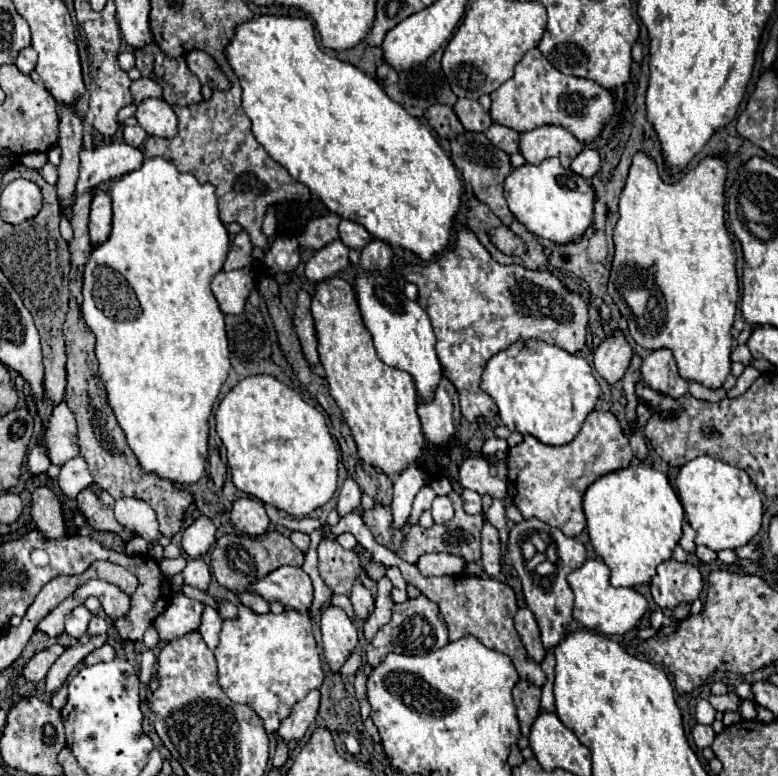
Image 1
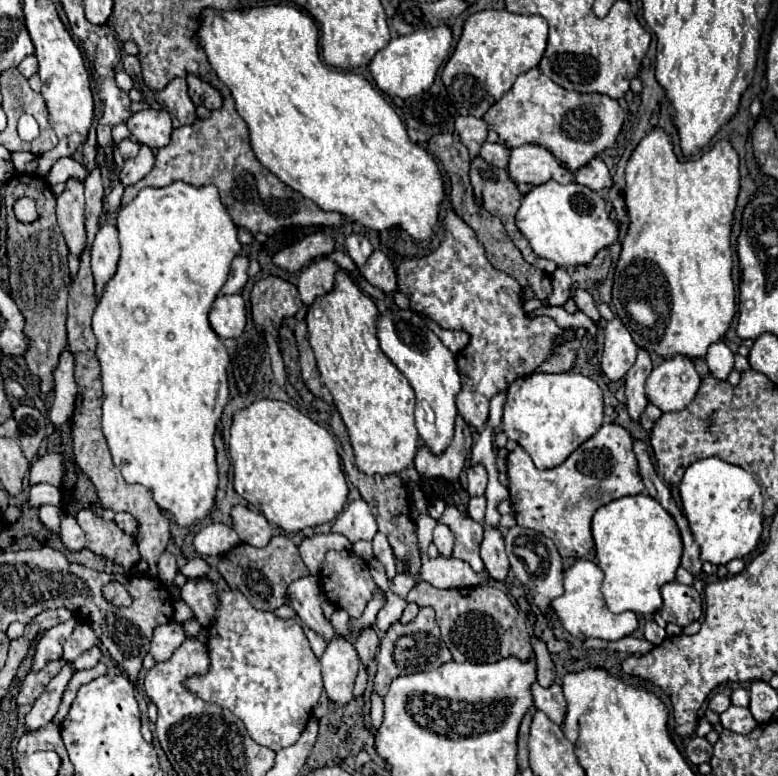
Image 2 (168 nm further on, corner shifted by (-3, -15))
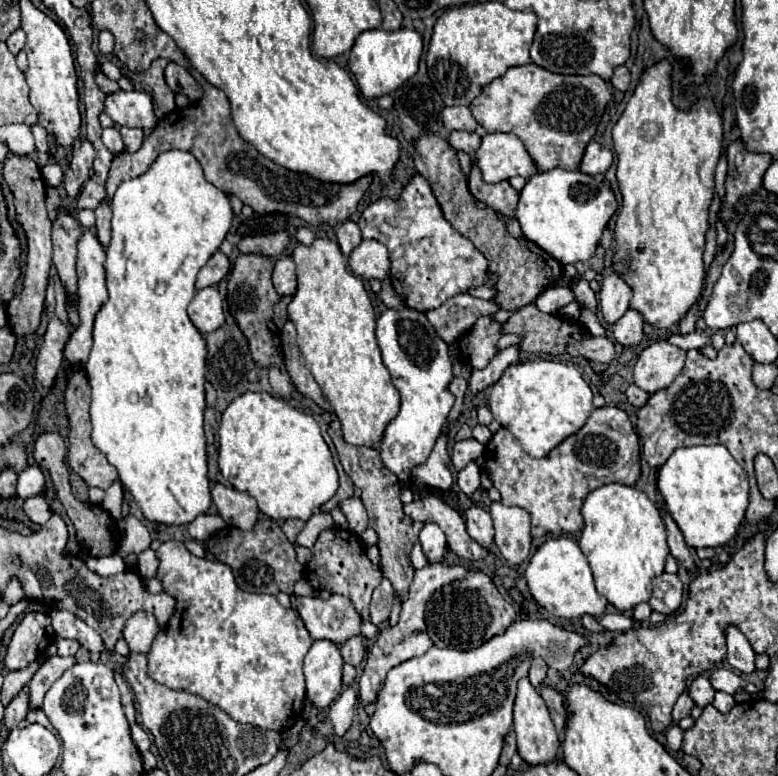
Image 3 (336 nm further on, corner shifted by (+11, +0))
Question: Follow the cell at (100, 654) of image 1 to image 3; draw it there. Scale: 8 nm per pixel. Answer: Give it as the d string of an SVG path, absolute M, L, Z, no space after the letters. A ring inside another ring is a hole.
M52 656L52 658L46 658L46 660L40 664L40 668L36 670L36 674L34 674L34 676L30 678L30 682L28 682L28 700L30 700L30 706L32 706L32 708L40 708L46 690L48 690L70 666L74 666L74 664L76 664L74 656L68 656L68 658Z

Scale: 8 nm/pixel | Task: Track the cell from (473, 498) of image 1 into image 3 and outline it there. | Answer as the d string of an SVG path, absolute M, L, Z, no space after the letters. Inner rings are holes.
M476 462L466 464L466 468L462 468L462 472L458 472L458 486L468 496L474 490L478 490L478 486L480 486L480 468L476 466Z

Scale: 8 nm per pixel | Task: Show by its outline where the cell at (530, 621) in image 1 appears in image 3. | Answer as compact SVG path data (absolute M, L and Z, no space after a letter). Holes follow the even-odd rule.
M536 658L536 660L532 662L532 666L530 666L530 674L528 674L528 678L530 678L532 686L540 688L540 686L542 686L542 682L544 682L544 678L546 678L546 672L548 672L546 662L544 662L542 658Z

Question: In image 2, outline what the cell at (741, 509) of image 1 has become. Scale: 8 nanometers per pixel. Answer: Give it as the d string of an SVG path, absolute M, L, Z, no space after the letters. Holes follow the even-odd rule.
M716 457L696 461L686 469L680 481L680 497L682 497L682 507L686 513L688 525L692 529L692 535L696 543L700 545L702 561L710 561L714 565L726 565L728 561L740 559L748 555L750 551L754 551L762 533L762 495L760 495L758 483L752 479L748 471Z

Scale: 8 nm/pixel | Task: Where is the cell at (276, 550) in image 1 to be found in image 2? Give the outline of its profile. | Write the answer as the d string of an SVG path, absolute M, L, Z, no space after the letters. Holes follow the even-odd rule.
M284 535L272 537L272 541L264 549L244 545L244 543L236 545L228 553L224 553L224 559L220 559L218 563L218 571L230 589L240 591L252 603L252 607L260 611L274 611L280 605L284 605L286 587L292 581L308 575L308 567L302 563L298 547Z

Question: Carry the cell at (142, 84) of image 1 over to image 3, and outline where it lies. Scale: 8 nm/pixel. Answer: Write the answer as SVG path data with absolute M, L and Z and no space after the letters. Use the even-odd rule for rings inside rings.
M98 64L98 68L96 68L96 84L98 84L98 88L100 88L104 94L116 92L116 90L120 88L120 86L118 86L118 82L114 82L114 80L106 78L106 74L100 70L100 64Z

